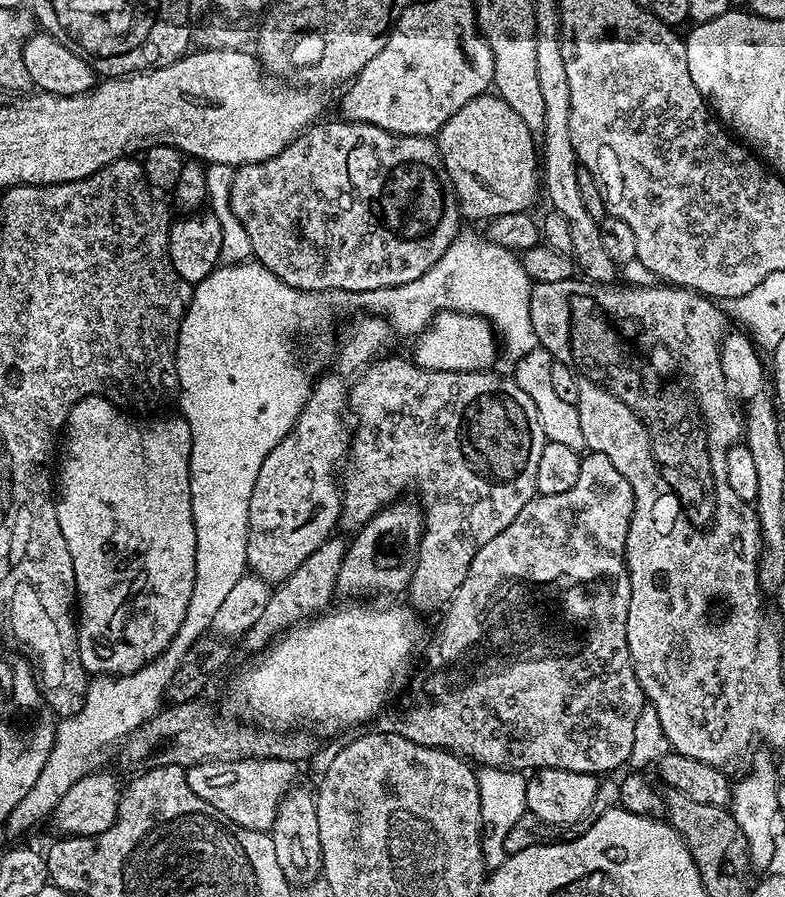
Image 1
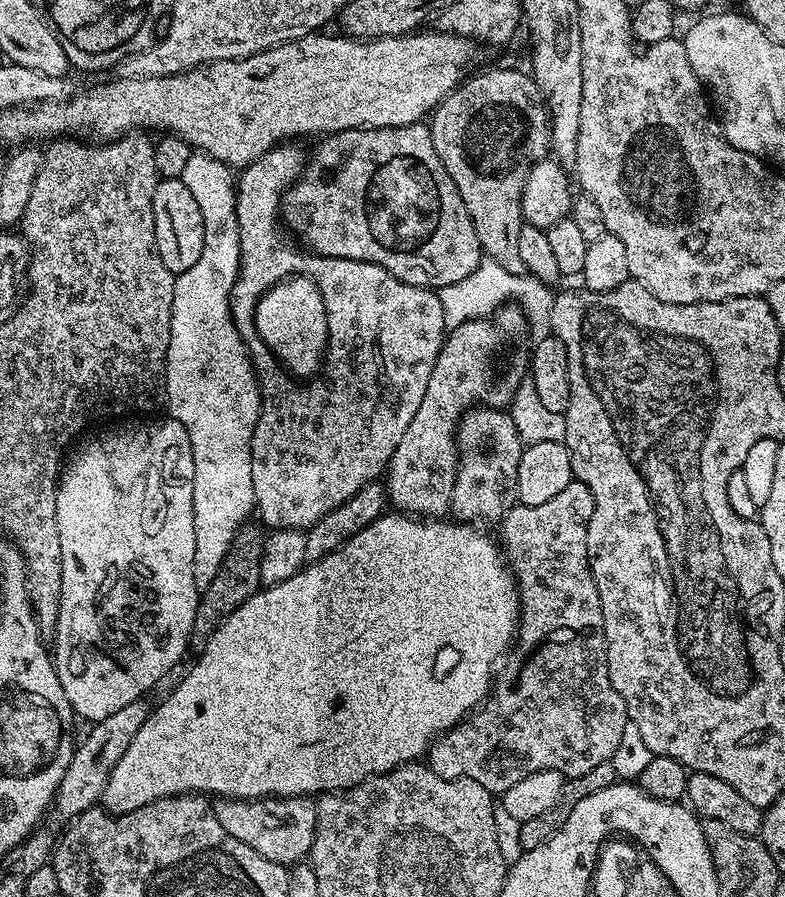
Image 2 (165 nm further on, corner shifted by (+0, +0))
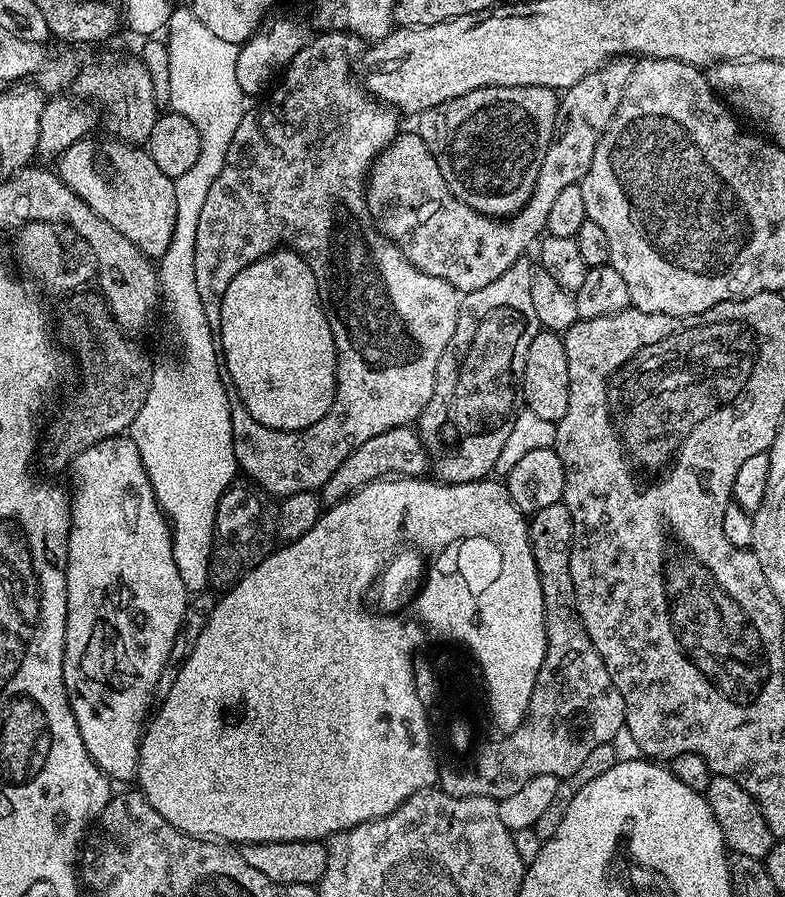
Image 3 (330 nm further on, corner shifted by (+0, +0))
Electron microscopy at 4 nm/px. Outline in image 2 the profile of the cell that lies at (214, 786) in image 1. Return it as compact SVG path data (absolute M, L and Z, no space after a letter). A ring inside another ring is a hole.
M266 796L262 800L220 798L214 804L218 822L230 838L246 842L250 850L258 850L270 862L295 866L311 853L316 833L316 800L307 796Z

